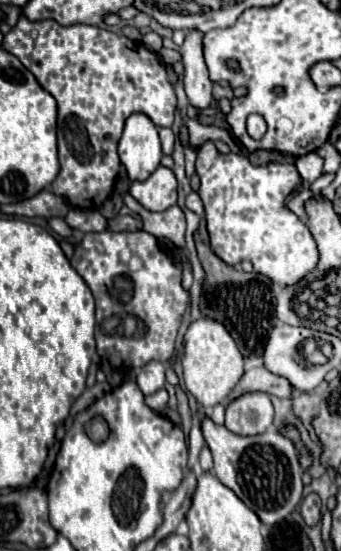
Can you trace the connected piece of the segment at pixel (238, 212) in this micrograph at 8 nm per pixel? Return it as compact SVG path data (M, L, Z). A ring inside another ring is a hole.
M208 140L208 142L204 142L204 146L200 146L200 150L198 150L196 174L200 176L200 190L198 190L198 194L200 194L200 198L202 198L204 212L206 212L206 228L208 228L208 236L210 236L210 248L212 248L212 252L214 252L220 260L224 260L228 266L236 266L236 264L240 264L240 262L244 262L244 260L250 260L252 266L254 266L254 272L264 274L264 276L268 276L270 280L276 280L278 286L288 286L290 282L298 282L298 278L302 278L302 274L308 274L308 272L316 266L316 262L318 262L318 248L316 248L316 242L314 242L314 238L312 238L308 226L286 206L286 198L288 198L288 194L292 192L292 188L296 186L296 182L298 182L298 178L300 178L300 174L298 174L298 170L296 170L294 164L268 162L268 164L264 164L264 166L252 166L250 160L248 160L246 156L242 156L242 154L220 154L220 152L216 150L214 142Z

